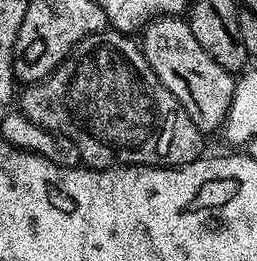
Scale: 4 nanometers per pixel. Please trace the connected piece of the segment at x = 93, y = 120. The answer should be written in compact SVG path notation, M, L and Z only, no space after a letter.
M101 31L93 33L90 37L85 37L83 41L79 41L76 44L76 48L72 50L71 54L60 62L59 69L52 74L50 80L43 86L43 88L45 87L44 93L40 93L41 86L39 84L28 83L23 86L24 94L21 97L19 94L18 97L19 112L23 113L26 119L30 119L35 125L41 125L43 129L47 129L53 135L59 134L58 131L61 129L66 136L73 137L76 140L77 147L80 148L80 157L84 160L81 162L89 169L115 169L119 164L179 167L181 165L189 165L191 161L200 160L205 152L205 134L201 133L200 128L194 123L194 119L190 119L190 115L182 107L182 103L178 103L178 99L174 99L174 95L170 95L170 91L160 82L158 75L150 67L150 63L146 63L143 48L137 42L135 45L132 40L131 36L115 31Z

